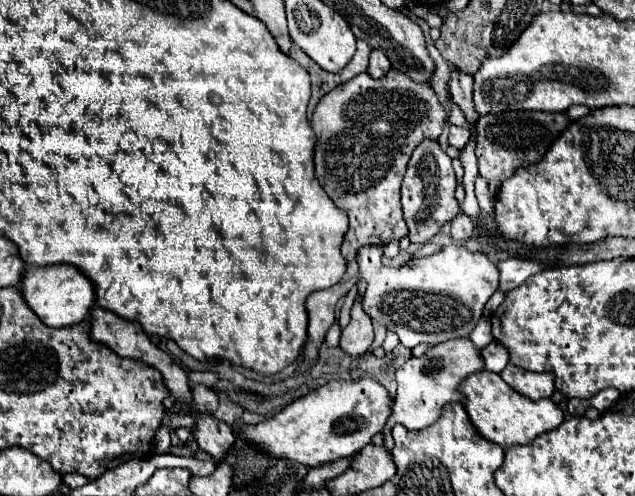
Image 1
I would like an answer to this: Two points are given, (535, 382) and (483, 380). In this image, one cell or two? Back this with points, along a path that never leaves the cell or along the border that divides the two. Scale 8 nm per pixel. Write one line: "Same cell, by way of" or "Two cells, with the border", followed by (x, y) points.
Two cells, with the border (499, 375), (512, 389), (514, 389), (514, 391), (517, 391), (518, 393), (520, 393), (520, 395), (523, 395), (528, 399), (538, 400), (550, 398)

